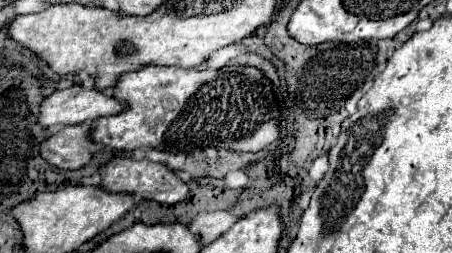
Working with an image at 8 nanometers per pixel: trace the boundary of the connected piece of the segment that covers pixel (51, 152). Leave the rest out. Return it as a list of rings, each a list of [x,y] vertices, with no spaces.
[[[65,126],[41,142],[41,158],[59,170],[77,170],[91,160],[89,126]]]

